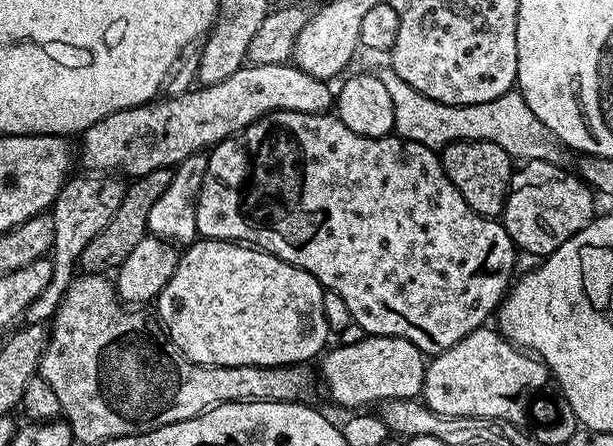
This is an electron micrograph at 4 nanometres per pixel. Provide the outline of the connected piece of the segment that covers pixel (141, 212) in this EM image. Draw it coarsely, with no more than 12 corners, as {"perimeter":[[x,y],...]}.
{"perimeter":[[159,168],[125,187],[122,206],[82,250],[85,273],[119,268],[149,235],[150,208],[173,173]]}

